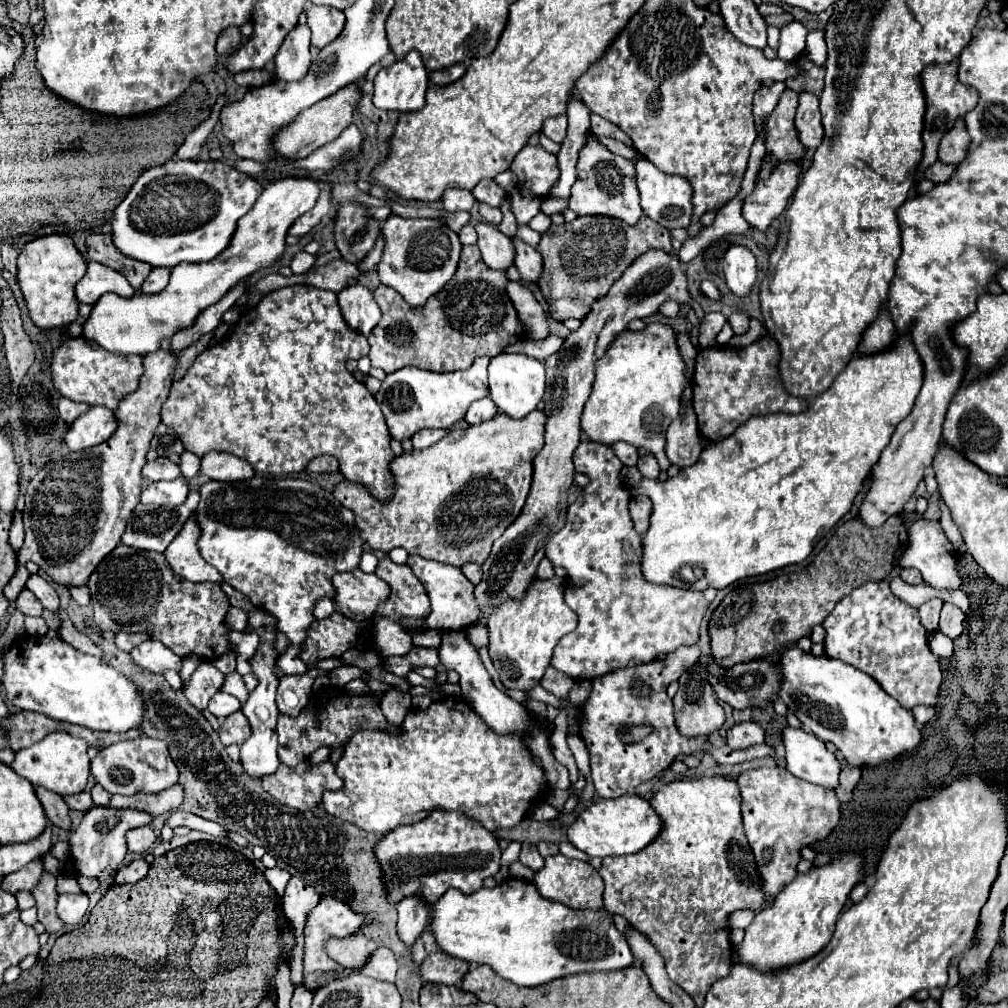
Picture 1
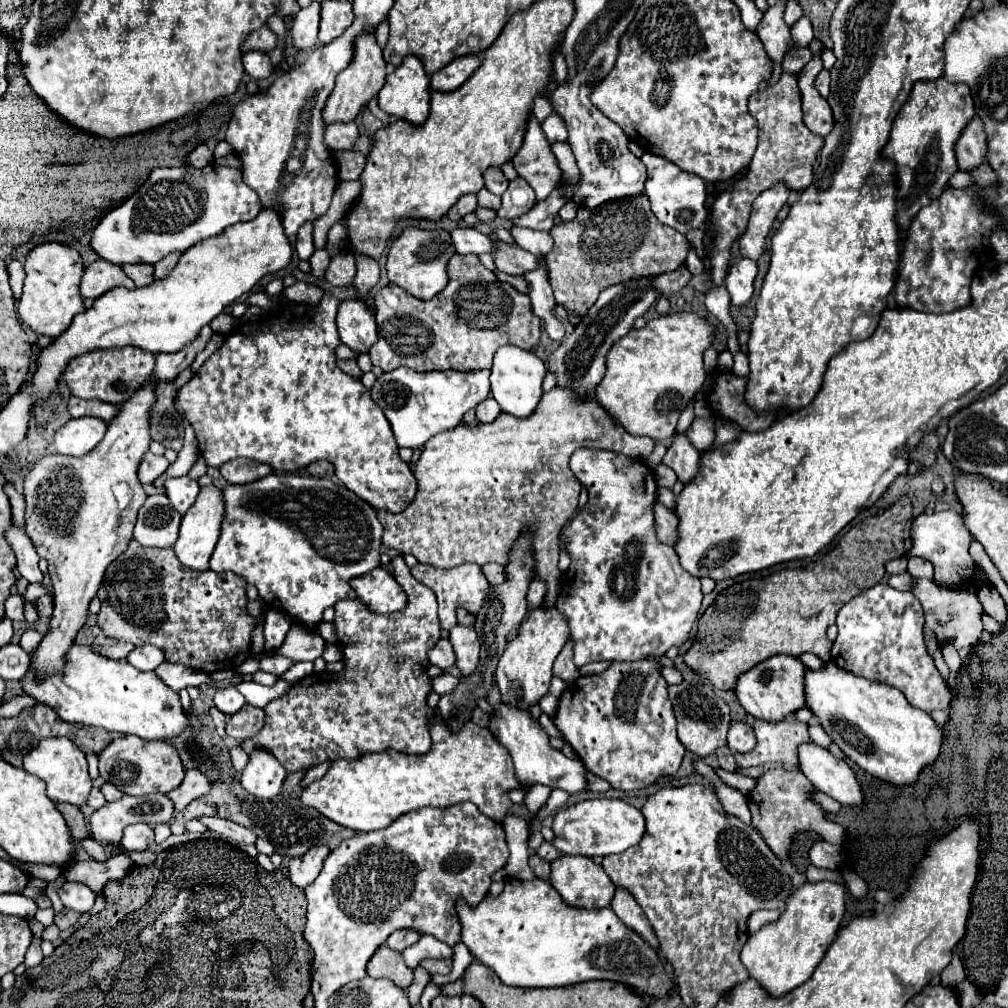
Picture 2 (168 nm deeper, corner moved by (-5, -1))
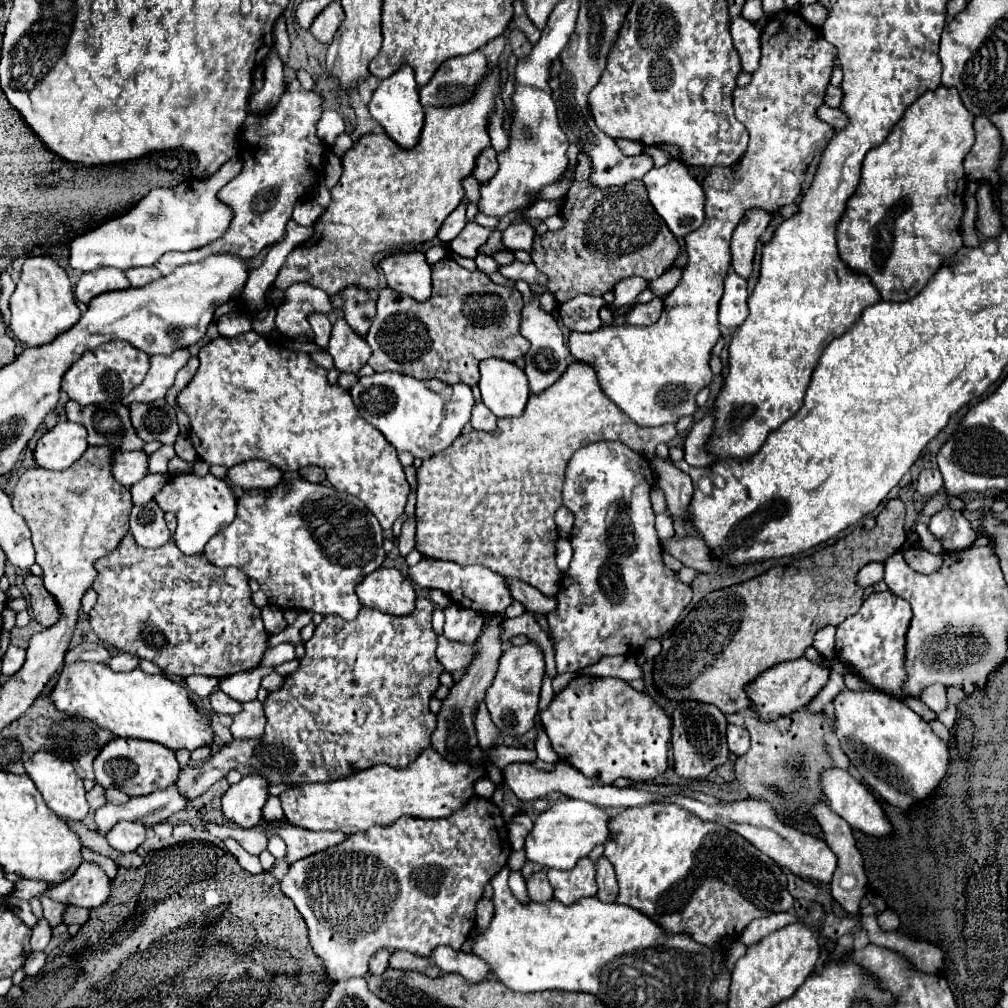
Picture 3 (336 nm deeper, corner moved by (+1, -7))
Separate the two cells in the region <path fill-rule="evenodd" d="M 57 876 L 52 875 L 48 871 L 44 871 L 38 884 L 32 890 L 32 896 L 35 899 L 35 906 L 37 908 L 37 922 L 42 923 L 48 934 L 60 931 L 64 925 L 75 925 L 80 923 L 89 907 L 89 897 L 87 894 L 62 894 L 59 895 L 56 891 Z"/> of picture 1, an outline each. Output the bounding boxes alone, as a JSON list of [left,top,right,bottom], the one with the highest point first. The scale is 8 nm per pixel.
[[32,871,64,934],[57,894,89,925]]

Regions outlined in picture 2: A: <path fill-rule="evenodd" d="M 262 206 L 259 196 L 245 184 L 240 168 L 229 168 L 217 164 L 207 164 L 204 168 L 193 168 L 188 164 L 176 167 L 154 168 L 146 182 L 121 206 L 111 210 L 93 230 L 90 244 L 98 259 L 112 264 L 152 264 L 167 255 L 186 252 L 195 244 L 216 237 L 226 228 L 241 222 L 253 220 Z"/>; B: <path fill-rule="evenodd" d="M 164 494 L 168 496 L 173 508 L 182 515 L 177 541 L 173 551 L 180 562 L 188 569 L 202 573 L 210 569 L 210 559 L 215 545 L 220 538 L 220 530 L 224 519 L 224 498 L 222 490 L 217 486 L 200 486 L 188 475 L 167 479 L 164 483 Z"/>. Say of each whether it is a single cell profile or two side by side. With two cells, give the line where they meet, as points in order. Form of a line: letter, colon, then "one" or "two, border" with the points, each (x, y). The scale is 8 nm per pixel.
A: one
B: two, border (200, 486), (197, 497), (183, 515)

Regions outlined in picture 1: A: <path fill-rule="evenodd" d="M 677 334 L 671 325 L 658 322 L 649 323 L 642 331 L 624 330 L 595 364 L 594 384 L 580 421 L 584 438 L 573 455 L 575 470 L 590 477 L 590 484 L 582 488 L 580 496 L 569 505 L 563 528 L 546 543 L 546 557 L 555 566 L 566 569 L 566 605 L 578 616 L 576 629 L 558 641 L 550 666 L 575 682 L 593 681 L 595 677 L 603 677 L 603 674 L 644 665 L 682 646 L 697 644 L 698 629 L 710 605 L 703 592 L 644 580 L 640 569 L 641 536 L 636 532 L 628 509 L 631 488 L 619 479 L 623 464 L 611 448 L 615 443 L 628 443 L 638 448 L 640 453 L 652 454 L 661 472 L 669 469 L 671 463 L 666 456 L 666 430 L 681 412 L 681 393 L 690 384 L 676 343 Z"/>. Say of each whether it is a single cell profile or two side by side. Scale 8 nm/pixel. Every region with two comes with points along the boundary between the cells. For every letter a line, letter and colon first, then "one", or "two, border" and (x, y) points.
A: two, border (584, 437), (597, 442), (610, 447)

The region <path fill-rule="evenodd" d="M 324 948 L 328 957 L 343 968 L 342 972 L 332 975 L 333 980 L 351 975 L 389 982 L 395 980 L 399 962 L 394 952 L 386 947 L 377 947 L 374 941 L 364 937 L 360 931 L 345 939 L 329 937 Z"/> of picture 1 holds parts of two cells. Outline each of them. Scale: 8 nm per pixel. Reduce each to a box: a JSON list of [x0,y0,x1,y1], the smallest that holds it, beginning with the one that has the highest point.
[[324,931,377,970],[332,947,399,982]]

